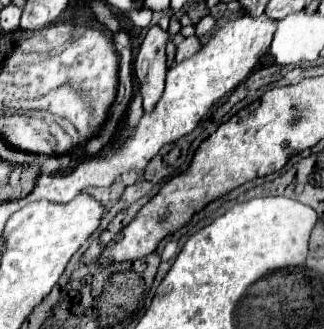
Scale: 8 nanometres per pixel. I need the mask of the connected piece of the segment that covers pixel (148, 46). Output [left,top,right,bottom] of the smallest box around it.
[134,25,170,111]

